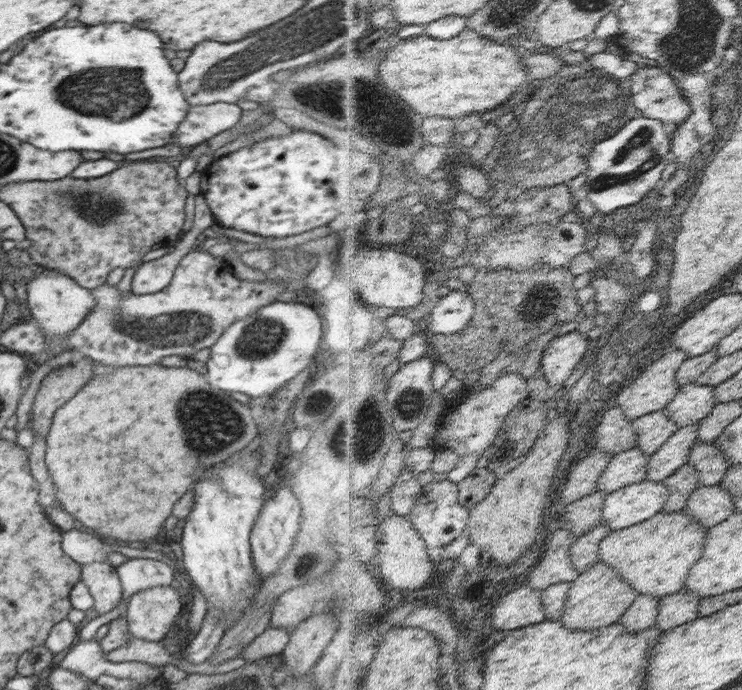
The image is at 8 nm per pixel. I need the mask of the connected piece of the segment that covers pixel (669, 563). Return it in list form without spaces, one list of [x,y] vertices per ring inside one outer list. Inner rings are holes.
[[[687,509],[678,512],[664,510],[646,522],[612,531],[602,542],[601,561],[619,569],[640,595],[664,598],[687,588],[692,569],[703,558],[709,526],[700,522]]]

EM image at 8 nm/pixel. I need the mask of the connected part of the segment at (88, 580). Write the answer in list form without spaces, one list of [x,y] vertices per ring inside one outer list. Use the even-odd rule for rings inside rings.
[[[102,562],[81,565],[81,581],[93,596],[93,608],[102,616],[116,608],[122,598],[122,585],[116,568]]]

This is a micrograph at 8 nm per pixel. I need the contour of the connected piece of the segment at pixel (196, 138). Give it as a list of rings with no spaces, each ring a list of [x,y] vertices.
[[[216,102],[191,106],[171,143],[176,146],[196,146],[226,130],[234,128],[245,112],[237,104]]]

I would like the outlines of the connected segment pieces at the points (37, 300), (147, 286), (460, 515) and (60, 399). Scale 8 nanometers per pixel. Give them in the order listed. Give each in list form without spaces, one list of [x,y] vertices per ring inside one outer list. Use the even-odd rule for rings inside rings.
[[[42,269],[27,282],[26,311],[37,320],[36,324],[42,330],[46,344],[50,346],[48,351],[42,351],[33,356],[38,366],[64,351],[66,336],[70,336],[70,333],[82,324],[82,321],[88,316],[87,312],[91,311],[95,304],[96,299],[92,289],[80,286],[73,278],[57,270]]]
[[[186,231],[186,234],[176,243],[175,251],[155,260],[142,262],[134,273],[131,292],[143,295],[164,290],[170,284],[178,263],[192,251],[194,243],[200,240],[198,234]]]
[[[445,479],[423,486],[421,497],[410,518],[423,533],[430,547],[444,547],[458,540],[469,529],[471,515],[471,508],[461,503],[461,485],[451,479]]]
[[[77,357],[70,365],[54,369],[41,381],[28,425],[34,437],[46,436],[54,414],[90,382],[92,362],[87,357]]]

